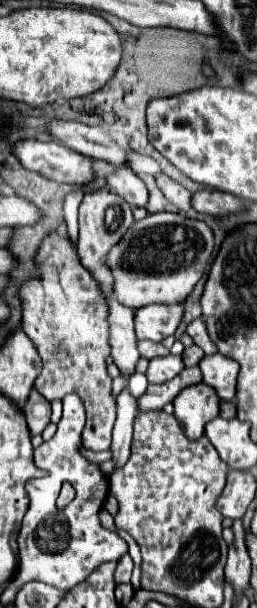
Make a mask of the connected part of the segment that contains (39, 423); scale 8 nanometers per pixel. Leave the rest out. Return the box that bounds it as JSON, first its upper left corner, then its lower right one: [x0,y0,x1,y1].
[24,389,50,435]

